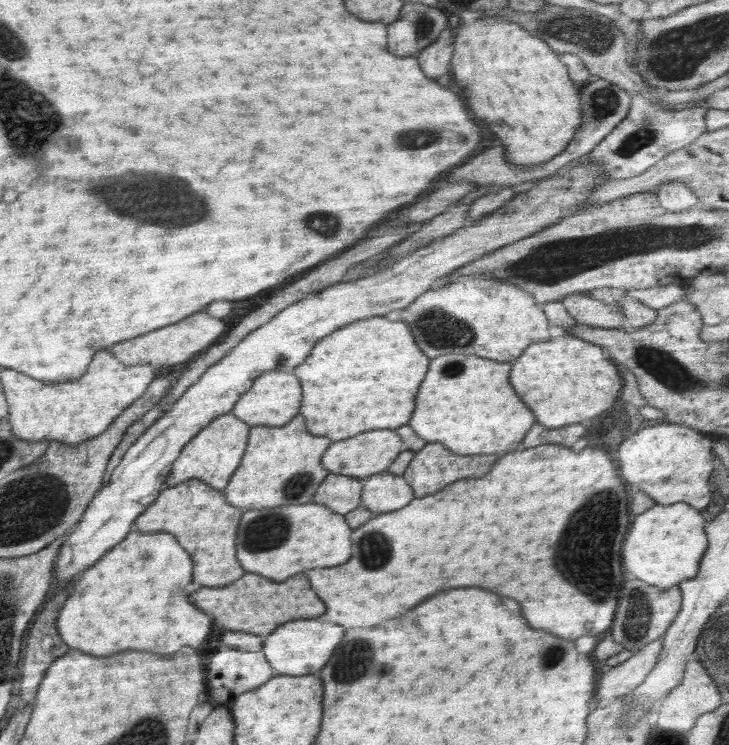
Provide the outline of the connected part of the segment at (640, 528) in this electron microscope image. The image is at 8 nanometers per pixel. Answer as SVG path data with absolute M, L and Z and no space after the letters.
M678 502L669 506L656 504L644 514L634 518L634 526L626 534L622 556L624 568L634 574L640 581L665 589L694 578L698 572L700 561L708 546L704 526L709 517L705 512L694 509L686 502Z

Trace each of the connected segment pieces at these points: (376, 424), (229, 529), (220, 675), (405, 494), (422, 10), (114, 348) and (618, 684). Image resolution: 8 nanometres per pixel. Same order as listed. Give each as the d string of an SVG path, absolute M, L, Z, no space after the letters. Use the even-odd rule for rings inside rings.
M394 316L370 317L361 321L352 322L352 324L348 326L342 326L342 328L338 328L338 330L334 330L332 334L328 334L326 338L322 338L321 341L318 341L316 346L310 351L310 354L292 371L301 383L303 391L299 414L304 417L307 432L315 436L330 438L332 442L338 442L370 430L397 429L398 427L408 424L416 405L415 399L417 398L416 394L418 394L416 390L420 388L422 378L424 378L426 372L428 372L428 364L430 364L430 358L426 358L426 354L418 348L416 339L414 339L410 327L406 325L406 321L398 320Z
M190 479L161 490L153 504L134 520L132 530L143 533L164 531L176 536L194 560L194 578L186 588L186 594L192 594L206 586L228 586L244 574L236 560L236 530L240 518L242 510L226 502L218 489L213 489L200 479Z
M220 648L218 652L214 652L214 656L210 656L210 664L205 665L208 695L228 706L237 696L262 686L274 676L272 665L266 660L262 651Z
M383 471L362 481L361 506L376 514L400 510L414 500L414 491L403 475Z
M418 2L403 3L398 19L387 26L388 50L398 56L418 56L451 21L450 16L438 7Z
M204 310L191 314L180 322L119 342L112 345L109 350L126 365L150 364L154 369L158 369L160 366L174 366L182 362L192 361L197 355L212 346L214 340L218 336L222 336L224 330L226 330L226 322L222 318L208 315Z
M662 637L646 644L626 662L606 672L598 684L598 694L590 700L590 706L598 706L600 700L616 699L627 695L640 686L648 673L658 663L658 656L662 652Z

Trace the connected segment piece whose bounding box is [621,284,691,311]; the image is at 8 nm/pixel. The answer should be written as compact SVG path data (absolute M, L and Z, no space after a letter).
M676 284L652 286L646 289L622 290L623 296L630 296L632 300L638 300L640 304L653 308L655 311L665 309L666 306L673 305L685 296L690 286L680 286Z

